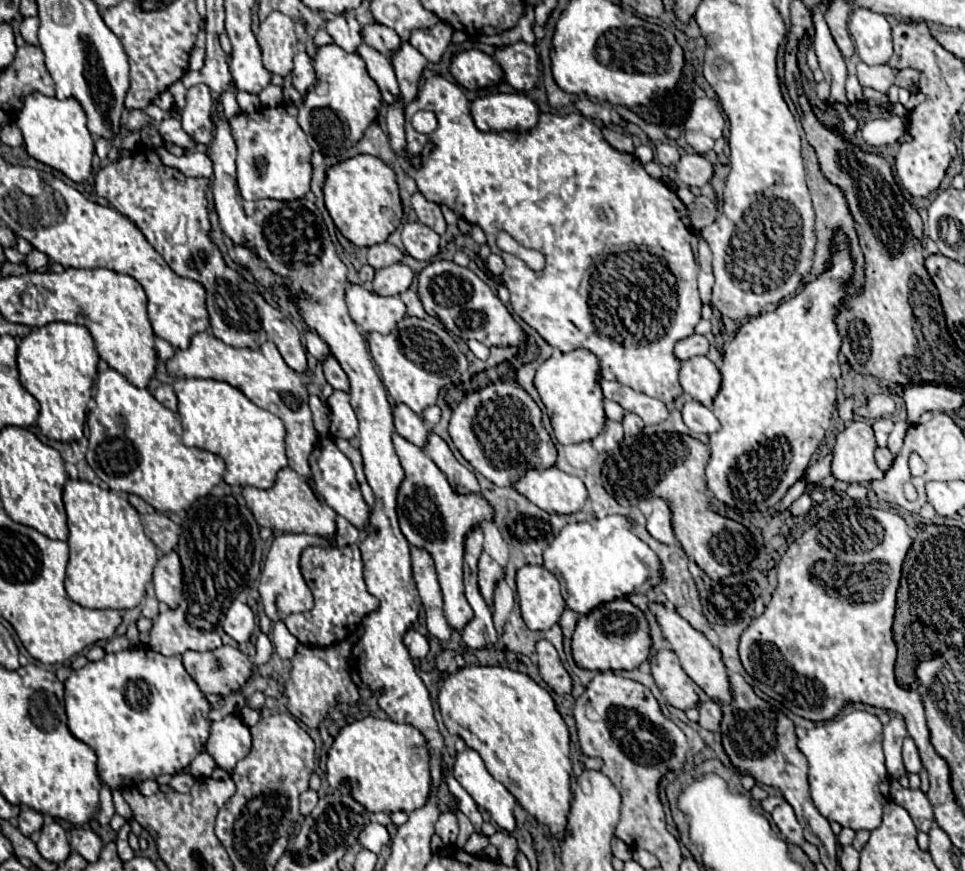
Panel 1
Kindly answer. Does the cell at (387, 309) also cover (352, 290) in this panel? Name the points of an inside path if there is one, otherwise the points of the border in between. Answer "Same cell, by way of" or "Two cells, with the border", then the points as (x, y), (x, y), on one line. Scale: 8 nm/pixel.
Same cell, by way of (370, 301)

